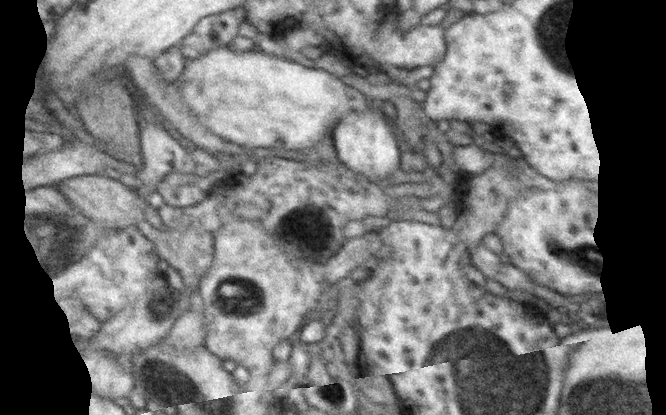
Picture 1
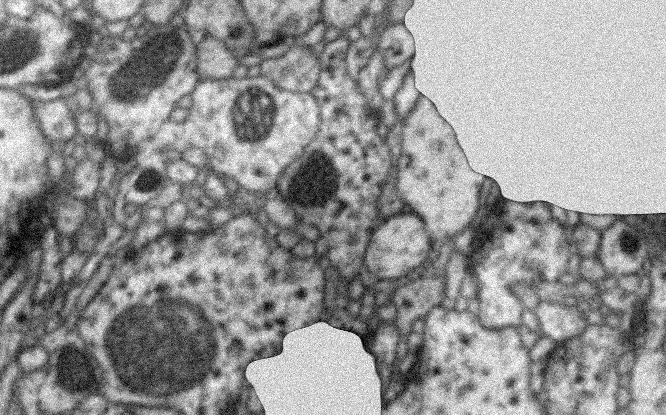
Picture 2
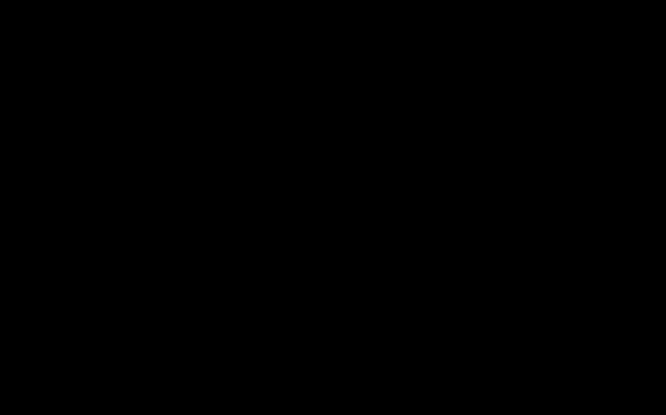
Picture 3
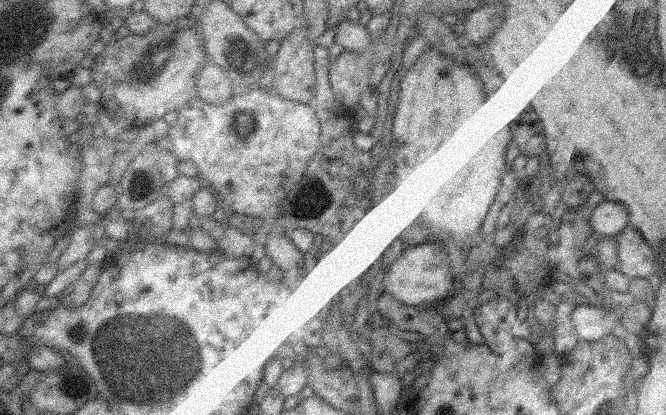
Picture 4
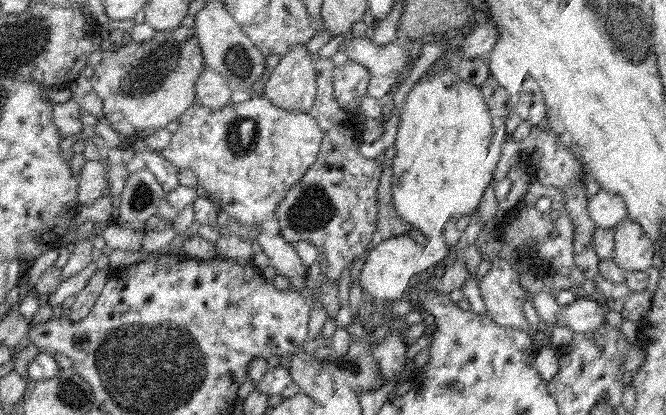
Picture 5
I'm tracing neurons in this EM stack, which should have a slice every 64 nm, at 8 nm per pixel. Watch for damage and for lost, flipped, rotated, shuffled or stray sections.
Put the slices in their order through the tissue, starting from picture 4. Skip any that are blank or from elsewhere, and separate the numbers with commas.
4, 5, 1, 2

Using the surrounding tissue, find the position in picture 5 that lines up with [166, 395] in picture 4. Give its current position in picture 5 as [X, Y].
[169, 405]

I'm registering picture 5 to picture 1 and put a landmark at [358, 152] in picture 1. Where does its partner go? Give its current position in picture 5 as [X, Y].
[381, 259]

